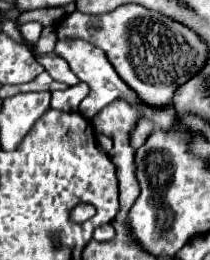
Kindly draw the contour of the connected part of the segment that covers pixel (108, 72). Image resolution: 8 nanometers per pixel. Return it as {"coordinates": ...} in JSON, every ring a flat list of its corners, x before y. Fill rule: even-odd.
{"coordinates":[[59,39,57,45,55,45,55,53,61,55,61,57,69,63,71,71,73,71,83,83,87,83,87,85,91,87,89,97,85,97,85,99,81,101,81,105,79,105,79,113,81,113,85,119,93,119,107,103,119,99,119,97,131,99,131,103,139,105,139,101,135,99,135,93,119,79,119,75,115,73,113,65,109,63,109,59,107,59,107,55,105,55,103,49,91,45,91,43,83,41,83,39]]}

